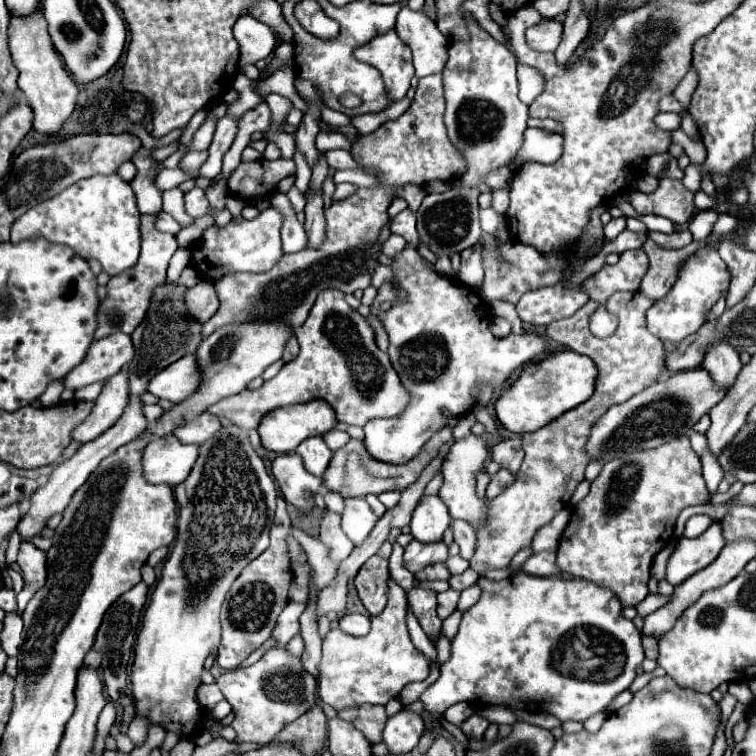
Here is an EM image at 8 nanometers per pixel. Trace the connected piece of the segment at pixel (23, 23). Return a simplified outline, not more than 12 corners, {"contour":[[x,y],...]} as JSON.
{"contour":[[40,7],[10,17],[8,47],[38,133],[56,133],[78,87]]}

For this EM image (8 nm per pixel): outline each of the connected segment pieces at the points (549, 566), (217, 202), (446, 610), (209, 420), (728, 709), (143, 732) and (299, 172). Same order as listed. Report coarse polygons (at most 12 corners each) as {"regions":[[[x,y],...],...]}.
{"regions":[[[536,553],[522,563],[530,575],[558,575],[556,553]],[[227,177],[206,190],[213,212],[225,208]],[[438,593],[438,617],[454,613],[460,593]],[[212,413],[178,427],[182,443],[202,445],[220,429]],[[724,693],[720,705],[724,723],[736,705],[736,697]],[[134,719],[128,737],[140,747],[148,735],[148,721]],[[300,151],[294,155],[298,191],[306,193],[312,169]]]}

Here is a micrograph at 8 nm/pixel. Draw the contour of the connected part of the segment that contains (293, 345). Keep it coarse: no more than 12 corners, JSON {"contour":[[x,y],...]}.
{"contour":[[296,335],[290,339],[284,345],[282,361],[288,363],[296,357],[300,351]]}

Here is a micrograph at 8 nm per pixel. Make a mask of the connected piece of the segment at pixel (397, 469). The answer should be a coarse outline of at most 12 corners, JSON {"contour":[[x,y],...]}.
{"contour":[[440,429],[414,461],[386,465],[352,439],[324,473],[342,497],[380,495],[412,485],[452,439]]}

